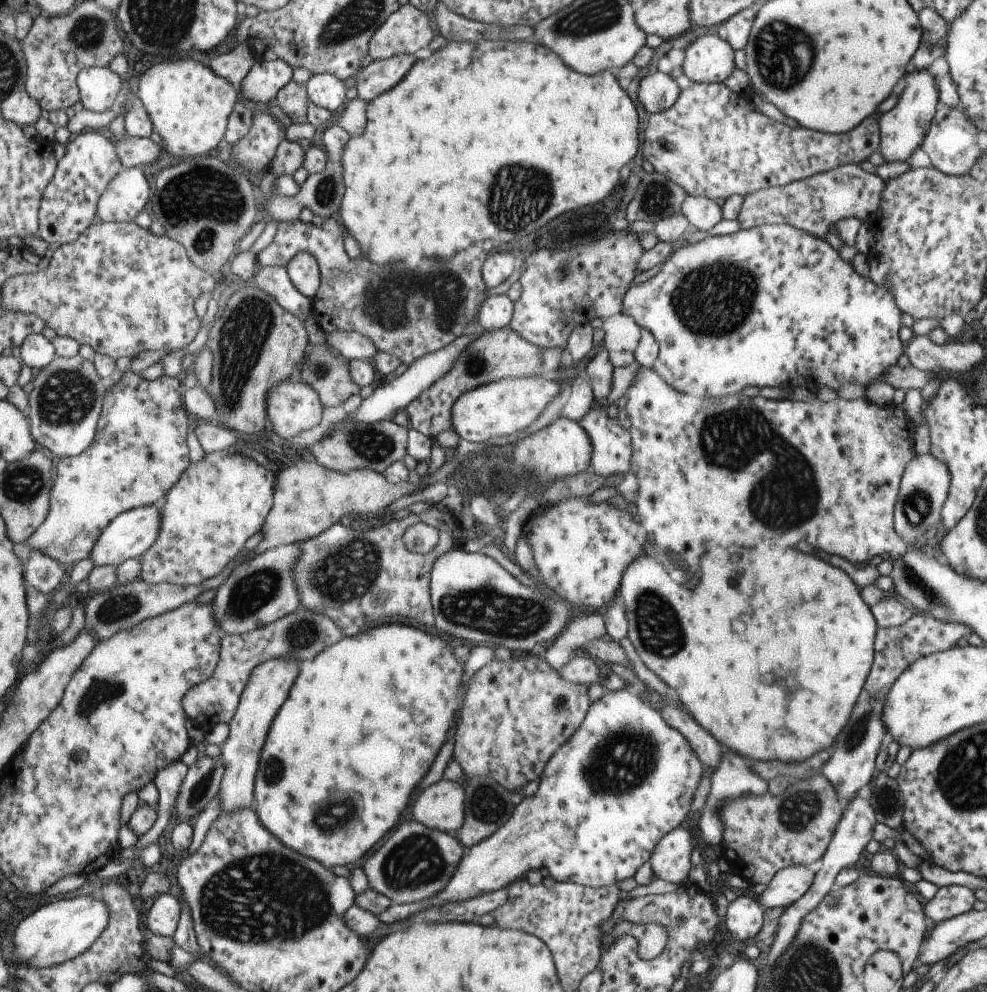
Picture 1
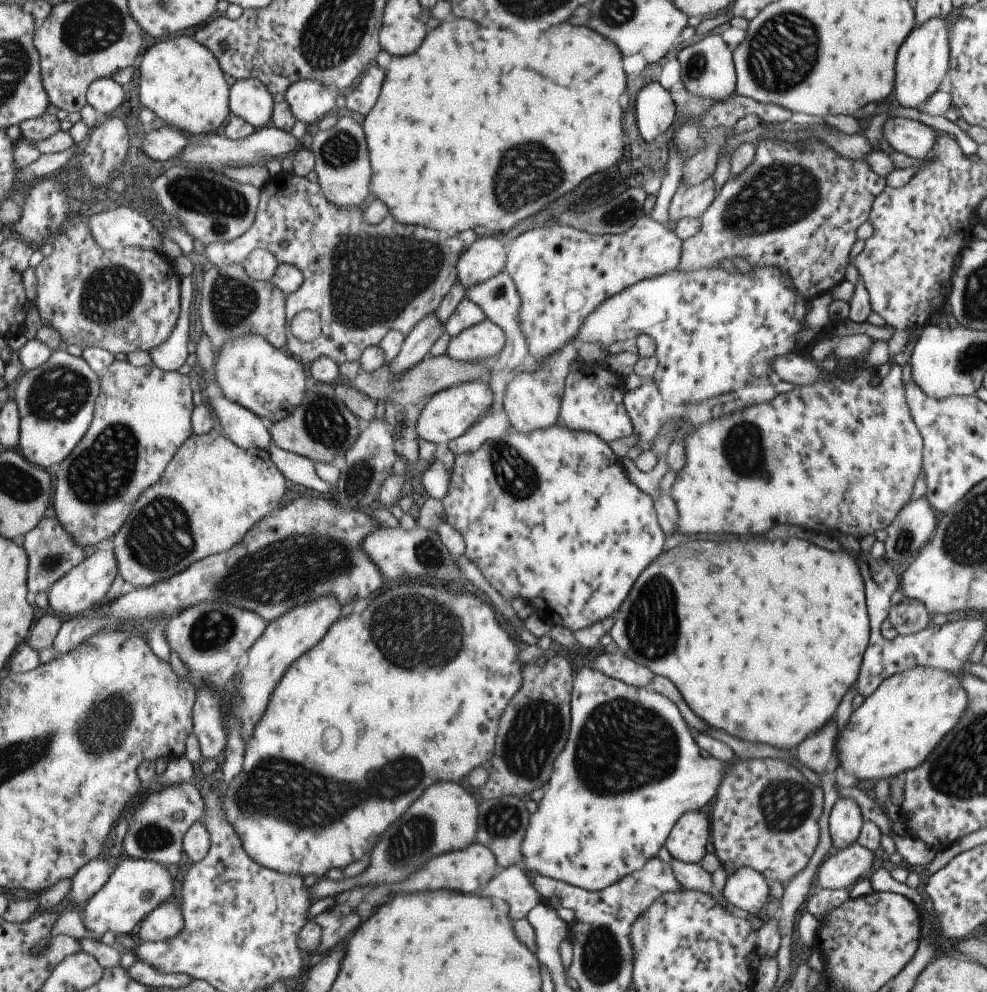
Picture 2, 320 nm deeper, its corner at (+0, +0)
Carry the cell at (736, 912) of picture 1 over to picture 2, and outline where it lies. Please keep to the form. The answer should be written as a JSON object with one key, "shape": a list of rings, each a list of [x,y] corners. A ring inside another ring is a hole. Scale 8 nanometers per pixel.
{"shape":[[[741,867],[726,877],[721,895],[733,908],[755,915],[767,900],[769,884],[757,870]]]}

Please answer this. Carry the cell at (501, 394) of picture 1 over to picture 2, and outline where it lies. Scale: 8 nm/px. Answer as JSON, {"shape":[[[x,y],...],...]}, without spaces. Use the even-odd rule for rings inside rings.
{"shape":[[[471,380],[445,387],[432,394],[429,402],[423,406],[414,426],[414,435],[425,442],[452,445],[454,438],[464,434],[483,416],[491,401],[492,394],[485,380]]]}

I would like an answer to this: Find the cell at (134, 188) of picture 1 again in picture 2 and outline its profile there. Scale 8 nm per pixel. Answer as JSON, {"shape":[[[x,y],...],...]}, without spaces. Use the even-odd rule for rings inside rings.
{"shape":[[[121,205],[114,210],[101,212],[89,219],[93,238],[105,251],[125,247],[141,247],[148,251],[162,252],[162,238],[141,212]]]}

